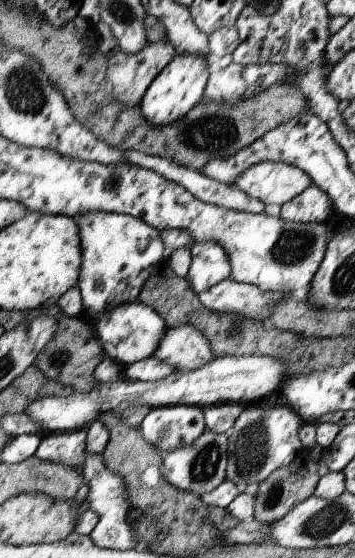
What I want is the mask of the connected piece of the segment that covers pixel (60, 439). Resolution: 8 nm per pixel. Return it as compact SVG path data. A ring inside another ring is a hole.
M85 427L77 431L45 434L34 456L82 471L87 436L88 430Z

